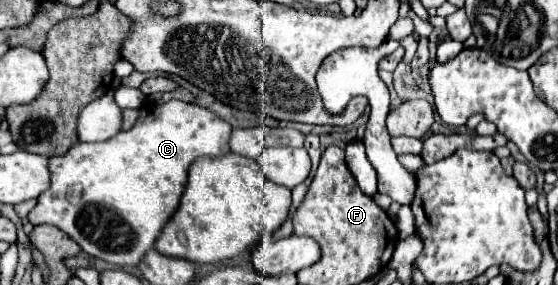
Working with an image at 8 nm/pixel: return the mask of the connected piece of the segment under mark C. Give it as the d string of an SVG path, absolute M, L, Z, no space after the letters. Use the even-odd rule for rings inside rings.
M181 100L145 104L139 108L139 118L131 130L119 132L105 142L73 144L67 154L49 160L51 186L39 196L37 206L29 212L29 222L33 226L53 224L61 228L93 258L107 260L115 266L137 266L145 252L155 244L169 216L177 210L191 162L199 156L227 154L229 136L231 124L197 104L187 104Z

